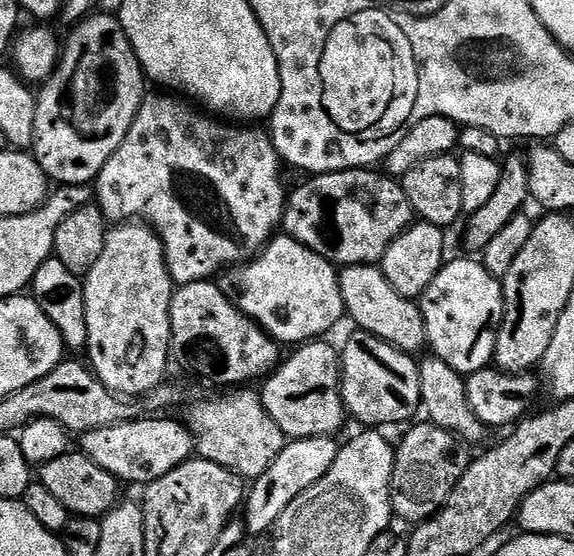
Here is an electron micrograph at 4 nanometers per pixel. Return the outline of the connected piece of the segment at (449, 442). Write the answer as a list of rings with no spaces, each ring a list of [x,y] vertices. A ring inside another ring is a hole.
[[[414,423],[409,433],[398,443],[393,458],[393,477],[389,487],[389,502],[394,517],[420,522],[437,515],[445,505],[451,490],[463,478],[471,459],[466,441],[439,426]],[[414,427],[414,428],[413,428]],[[413,428],[413,429],[412,429]],[[466,448],[466,449],[465,449]]]

